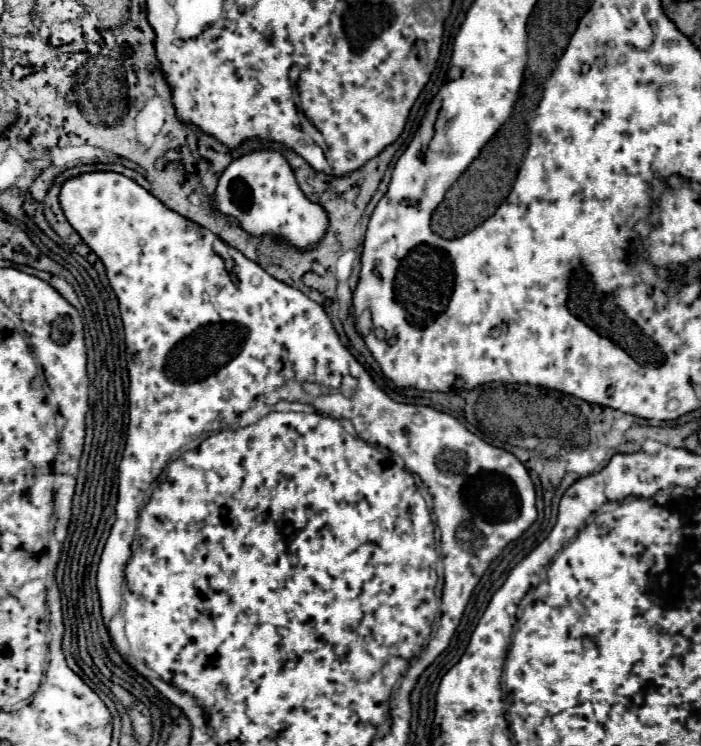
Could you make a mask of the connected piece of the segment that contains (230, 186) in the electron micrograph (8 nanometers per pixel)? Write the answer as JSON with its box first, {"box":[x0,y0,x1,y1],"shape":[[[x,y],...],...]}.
{"box":[214,149,328,249],"shape":[[[276,149],[250,151],[234,159],[218,181],[214,205],[220,213],[238,219],[248,233],[280,235],[300,249],[316,245],[328,225],[324,209],[304,197],[288,159]]]}

